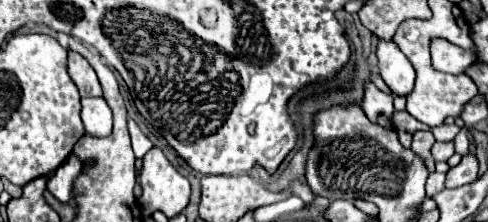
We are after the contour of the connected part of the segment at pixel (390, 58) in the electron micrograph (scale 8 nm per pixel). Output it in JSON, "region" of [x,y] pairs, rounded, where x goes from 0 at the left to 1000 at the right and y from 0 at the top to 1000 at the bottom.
{"region":[[[799,180],[775,189],[775,306],[791,387],[811,432],[836,432],[848,396],[848,306],[840,270]]]}

